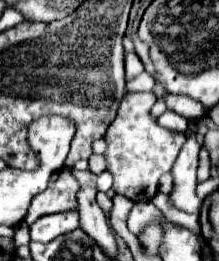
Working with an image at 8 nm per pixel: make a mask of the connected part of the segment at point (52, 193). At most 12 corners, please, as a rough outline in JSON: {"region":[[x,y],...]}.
{"region":[[67,169],[31,201],[25,221],[77,209],[79,183]]}

